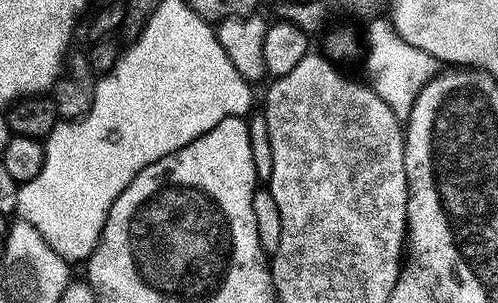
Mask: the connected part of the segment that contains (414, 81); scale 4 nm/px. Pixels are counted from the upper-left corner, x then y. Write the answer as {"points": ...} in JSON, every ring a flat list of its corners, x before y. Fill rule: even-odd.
{"points":[[377,18,367,25,368,28,368,76,370,87,376,91,378,98,394,110,400,121,407,121,410,110,422,90,432,81,438,71,438,62,426,50,418,50,418,46,410,46,397,34,391,23]]}

